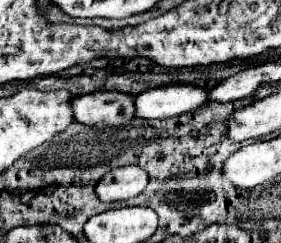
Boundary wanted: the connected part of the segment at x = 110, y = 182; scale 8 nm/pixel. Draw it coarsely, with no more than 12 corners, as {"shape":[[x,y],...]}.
{"shape":[[140,166],[106,172],[96,184],[102,202],[144,192],[150,178]]}

